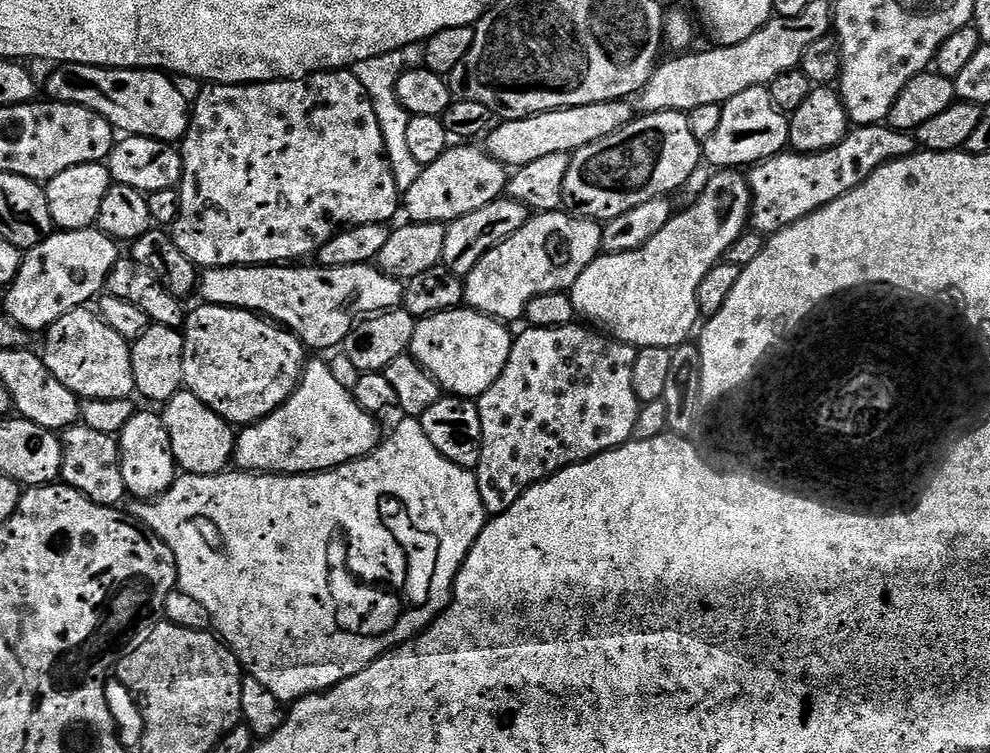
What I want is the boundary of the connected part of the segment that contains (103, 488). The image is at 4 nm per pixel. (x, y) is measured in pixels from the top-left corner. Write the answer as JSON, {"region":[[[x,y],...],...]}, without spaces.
{"region":[[[82,422],[63,429],[62,470],[60,480],[74,490],[78,490],[90,502],[101,504],[107,508],[123,505],[126,500],[126,482],[122,482],[122,462],[120,461],[120,442],[117,437],[102,434],[98,430],[90,430]]]}

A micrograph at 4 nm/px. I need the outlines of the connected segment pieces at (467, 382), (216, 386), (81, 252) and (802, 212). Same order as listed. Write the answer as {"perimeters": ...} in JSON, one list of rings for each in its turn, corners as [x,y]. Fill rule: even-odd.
{"perimeters":[[[[467,306],[451,308],[442,314],[417,319],[410,355],[439,382],[445,393],[453,396],[478,398],[486,390],[490,390],[490,386],[502,374],[512,353],[514,336],[504,328],[507,327],[501,321],[495,320],[493,316],[475,312],[473,308]]],[[[201,303],[187,313],[184,326],[184,388],[192,392],[214,414],[233,426],[247,426],[266,418],[294,394],[306,367],[306,349],[287,328],[269,322],[265,317],[242,308]]],[[[95,226],[73,232],[53,231],[38,246],[23,253],[20,273],[6,289],[3,311],[26,331],[43,333],[58,318],[85,307],[105,291],[110,270],[122,256],[116,248],[117,241]]],[[[883,123],[853,127],[844,140],[830,150],[785,150],[779,156],[771,156],[751,169],[752,176],[750,172],[751,227],[763,234],[775,234],[789,228],[794,222],[805,220],[812,212],[825,208],[830,202],[850,194],[850,190],[858,185],[865,184],[882,165],[913,156],[917,150],[912,132],[900,132]]]]}

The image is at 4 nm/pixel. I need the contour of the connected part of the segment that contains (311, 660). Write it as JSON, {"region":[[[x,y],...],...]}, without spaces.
{"region":[[[404,418],[401,424],[392,432],[392,437],[385,439],[379,448],[368,456],[363,456],[361,460],[351,460],[348,464],[344,464],[340,468],[331,468],[329,472],[313,472],[302,476],[286,476],[283,474],[261,474],[258,472],[246,472],[243,470],[225,470],[216,476],[199,476],[198,474],[180,474],[177,475],[176,481],[170,486],[170,490],[166,490],[155,500],[137,503],[135,506],[135,519],[152,535],[157,536],[162,542],[166,542],[166,546],[172,548],[172,553],[176,559],[176,582],[179,591],[190,594],[190,598],[195,598],[197,602],[202,602],[202,606],[206,606],[206,614],[210,614],[212,619],[212,628],[215,635],[223,640],[225,644],[231,648],[232,652],[240,659],[241,669],[247,675],[254,677],[258,682],[262,682],[262,686],[266,686],[266,690],[270,690],[270,694],[274,694],[274,698],[285,702],[295,702],[309,696],[315,692],[325,692],[328,688],[340,684],[346,678],[350,678],[354,674],[358,674],[362,670],[366,670],[366,666],[373,664],[379,656],[383,656],[385,652],[391,652],[393,648],[400,647],[406,641],[414,636],[419,636],[441,612],[447,608],[449,602],[452,601],[452,588],[456,584],[456,577],[460,574],[460,567],[466,562],[466,558],[470,554],[470,550],[474,546],[474,542],[478,538],[478,534],[482,534],[486,523],[486,513],[484,503],[482,502],[482,494],[478,494],[478,482],[476,481],[475,471],[458,466],[454,462],[450,462],[446,458],[442,458],[442,454],[438,454],[438,450],[434,450],[434,442],[430,442],[430,438],[426,438],[426,434],[422,430],[419,419]]]}

